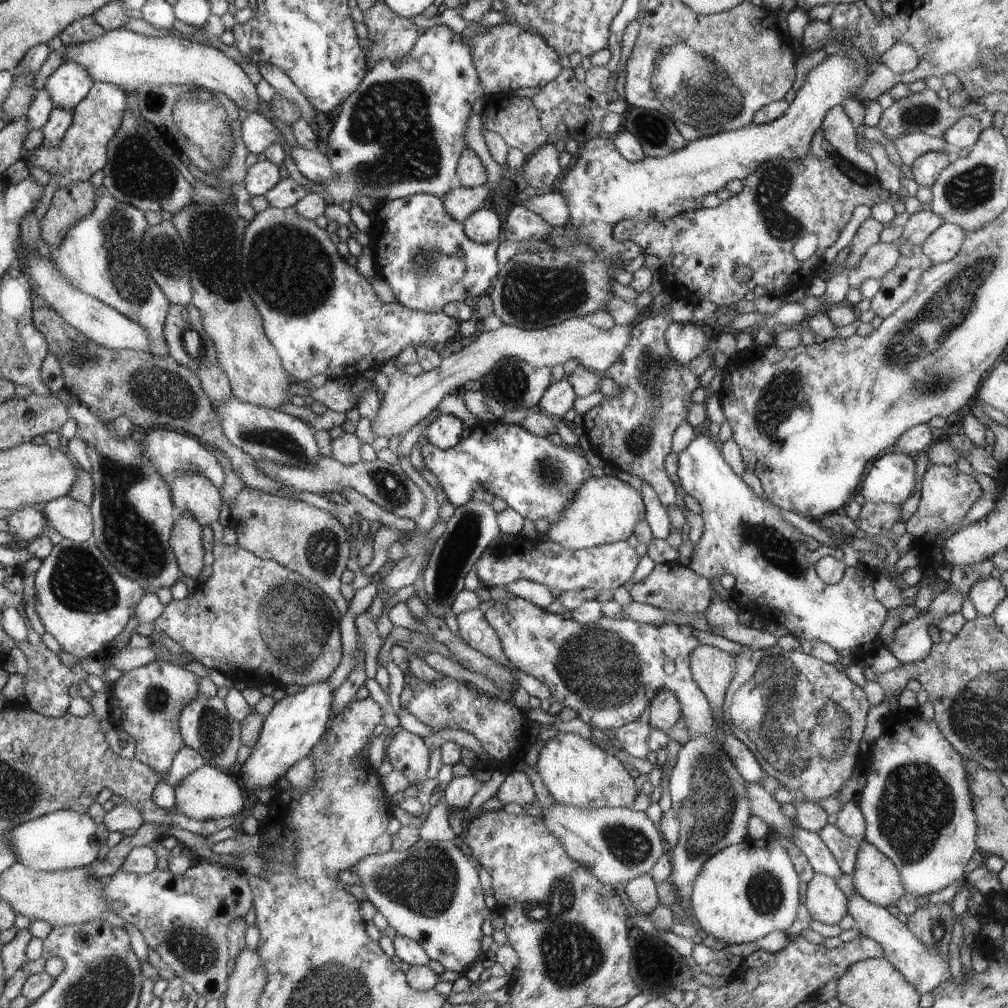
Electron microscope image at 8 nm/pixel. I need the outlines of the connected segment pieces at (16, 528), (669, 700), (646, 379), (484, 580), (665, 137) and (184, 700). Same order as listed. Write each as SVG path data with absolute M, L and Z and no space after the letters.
M38 506L20 507L7 516L9 532L18 540L34 540L43 534L47 520Z
M658 691L649 708L648 724L652 729L660 729L667 734L681 717L681 704L670 691Z
M660 292L654 297L652 312L644 317L642 321L632 326L630 340L626 344L627 347L618 356L617 361L606 370L607 378L621 384L620 394L617 396L604 395L598 405L583 415L581 425L590 441L592 454L598 457L601 462L605 462L612 468L638 476L652 486L661 504L676 506L675 502L678 500L676 498L676 488L670 481L668 474L664 472L664 460L670 454L674 430L682 422L687 422L686 415L693 404L690 396L701 385L696 374L674 360L671 349L668 348L666 332L673 321L673 318L667 313L667 306L672 301L671 296L666 292Z
M517 537L512 543L501 545L478 559L476 574L483 586L508 586L511 582L526 579L548 588L580 591L585 588L599 591L602 588L616 590L632 578L638 564L638 552L628 541L616 541L589 549L572 550L550 542L532 541Z
M629 107L622 117L622 128L637 138L646 156L663 157L688 144L678 133L674 121L660 111Z
M154 659L144 666L122 673L108 691L111 705L108 724L122 728L134 738L134 758L162 777L169 774L176 754L185 746L180 734L179 716L198 694L198 675L182 665Z

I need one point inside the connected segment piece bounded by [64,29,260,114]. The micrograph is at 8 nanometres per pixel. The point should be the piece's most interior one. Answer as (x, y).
(118, 56)

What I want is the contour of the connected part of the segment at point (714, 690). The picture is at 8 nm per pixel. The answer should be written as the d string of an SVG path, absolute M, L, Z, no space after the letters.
M700 645L689 658L693 679L712 709L722 709L735 673L735 658L718 647Z

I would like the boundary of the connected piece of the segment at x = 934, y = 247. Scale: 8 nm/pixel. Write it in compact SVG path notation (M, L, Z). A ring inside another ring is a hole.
M943 222L924 240L921 247L934 265L942 264L952 260L960 252L966 235L967 232L958 225Z

